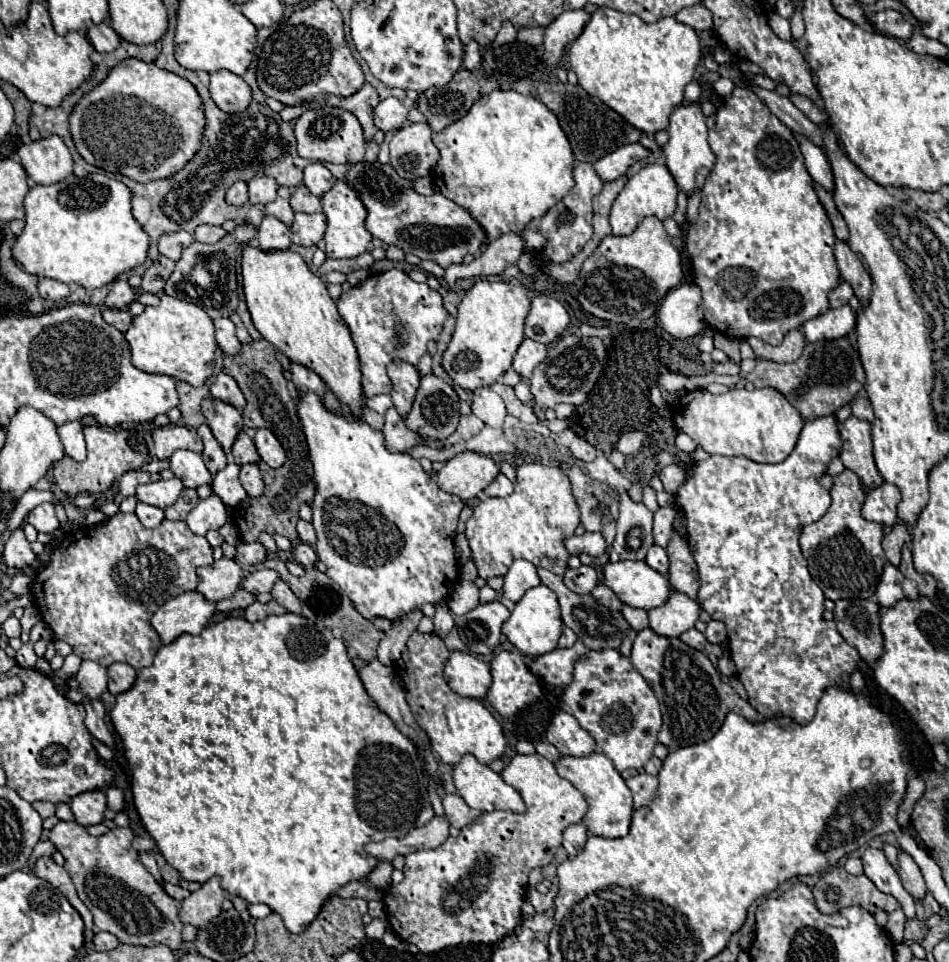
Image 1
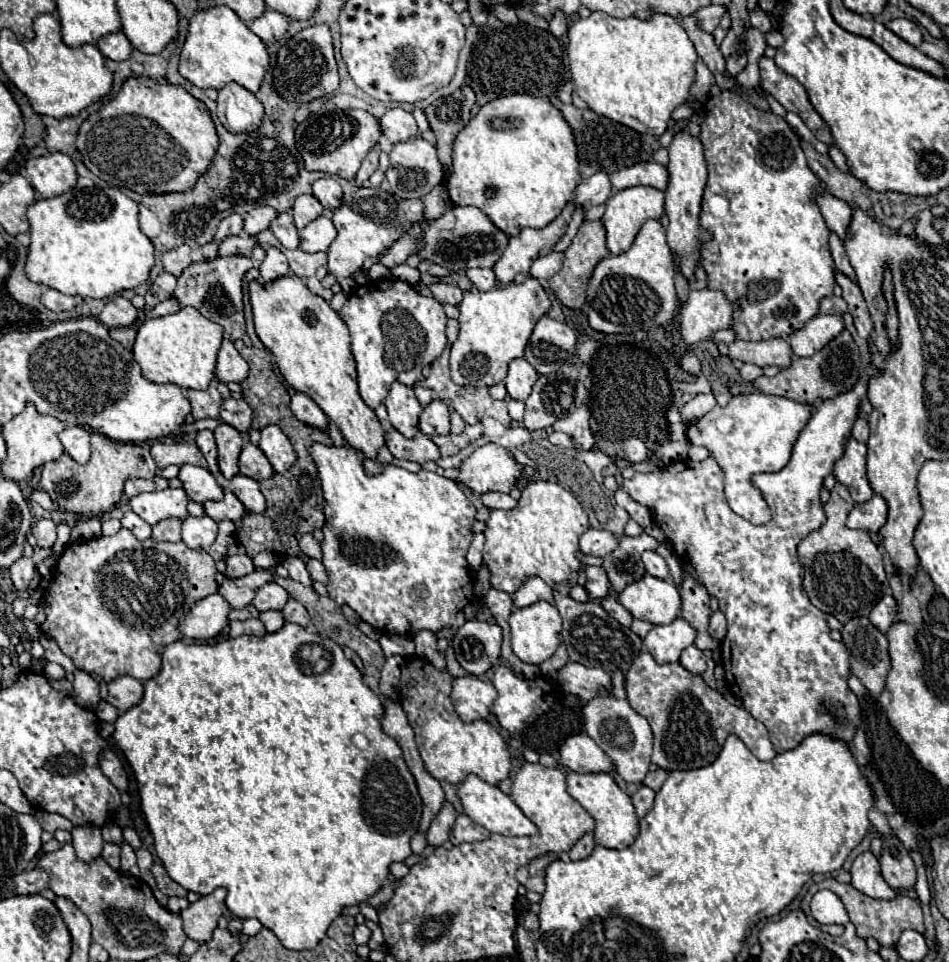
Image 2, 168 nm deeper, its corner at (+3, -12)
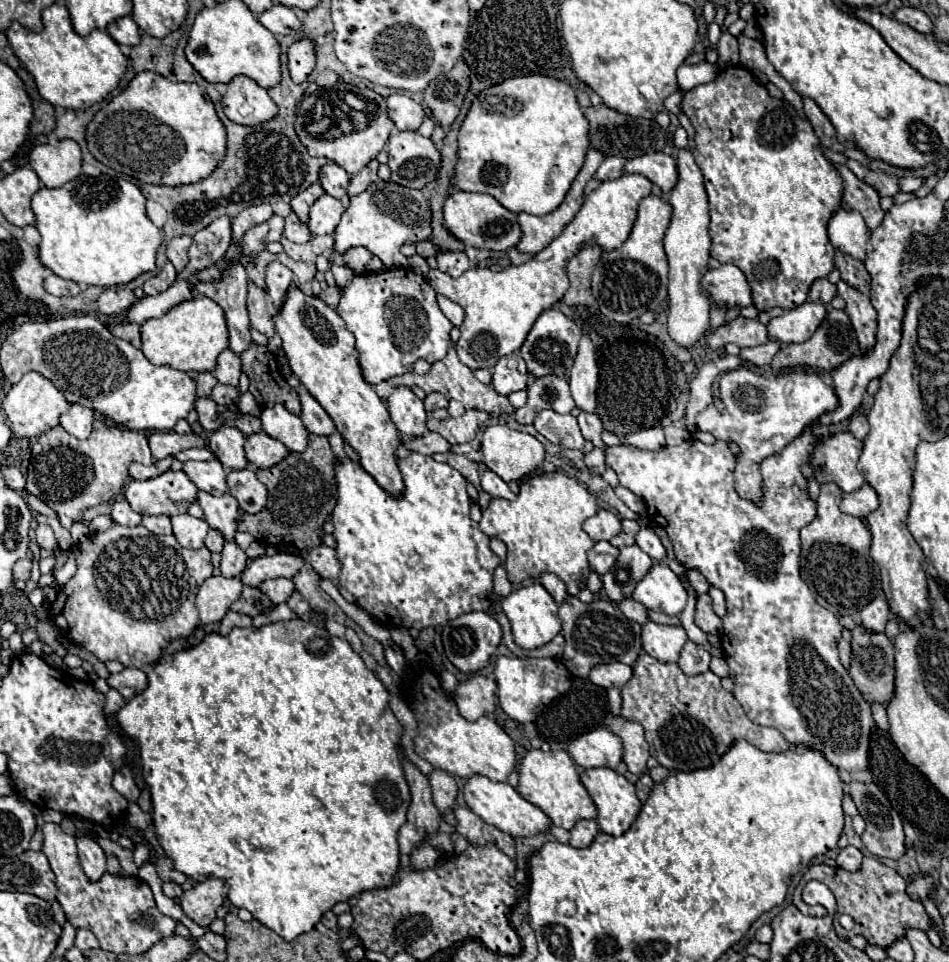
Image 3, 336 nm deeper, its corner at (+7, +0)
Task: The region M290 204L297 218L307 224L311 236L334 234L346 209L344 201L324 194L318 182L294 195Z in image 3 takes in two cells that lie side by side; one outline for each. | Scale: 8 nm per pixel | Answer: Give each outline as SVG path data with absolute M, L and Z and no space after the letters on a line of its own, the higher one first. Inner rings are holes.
M318 182L309 185L304 191L300 191L298 195L290 200L290 206L292 211L295 212L297 218L299 218L303 223L308 221L308 213L310 212L311 205L324 195L323 187Z
M324 194L311 205L306 222L311 236L334 234L341 216L345 212L344 201Z

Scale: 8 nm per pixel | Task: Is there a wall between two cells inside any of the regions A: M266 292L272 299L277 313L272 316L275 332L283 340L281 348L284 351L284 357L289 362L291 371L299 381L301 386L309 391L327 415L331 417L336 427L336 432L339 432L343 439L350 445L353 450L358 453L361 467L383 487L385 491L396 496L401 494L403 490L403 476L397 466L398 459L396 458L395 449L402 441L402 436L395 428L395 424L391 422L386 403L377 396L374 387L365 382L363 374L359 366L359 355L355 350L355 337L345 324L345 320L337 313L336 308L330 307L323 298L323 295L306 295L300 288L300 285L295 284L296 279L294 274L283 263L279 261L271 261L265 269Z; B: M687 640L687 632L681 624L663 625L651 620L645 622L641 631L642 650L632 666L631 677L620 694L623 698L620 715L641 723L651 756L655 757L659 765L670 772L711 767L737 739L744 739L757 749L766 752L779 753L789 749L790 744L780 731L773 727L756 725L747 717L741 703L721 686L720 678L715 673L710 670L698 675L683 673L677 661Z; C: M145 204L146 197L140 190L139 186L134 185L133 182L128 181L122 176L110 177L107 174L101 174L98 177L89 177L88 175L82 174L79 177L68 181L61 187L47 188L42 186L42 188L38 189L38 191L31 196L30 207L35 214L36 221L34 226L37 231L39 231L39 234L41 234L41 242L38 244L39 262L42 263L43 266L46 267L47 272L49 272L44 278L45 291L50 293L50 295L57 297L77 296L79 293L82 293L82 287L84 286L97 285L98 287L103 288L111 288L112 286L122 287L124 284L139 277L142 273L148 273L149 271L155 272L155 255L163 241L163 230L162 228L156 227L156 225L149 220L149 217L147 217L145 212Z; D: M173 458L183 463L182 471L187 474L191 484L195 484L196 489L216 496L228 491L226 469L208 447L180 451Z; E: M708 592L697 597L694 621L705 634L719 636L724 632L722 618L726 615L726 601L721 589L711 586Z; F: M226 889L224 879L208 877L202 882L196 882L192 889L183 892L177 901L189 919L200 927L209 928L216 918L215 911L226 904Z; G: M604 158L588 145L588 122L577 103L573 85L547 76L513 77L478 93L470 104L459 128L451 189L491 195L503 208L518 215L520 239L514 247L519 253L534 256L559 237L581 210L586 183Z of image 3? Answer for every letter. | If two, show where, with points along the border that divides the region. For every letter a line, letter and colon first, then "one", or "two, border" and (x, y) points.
A: two, border (295, 284), (292, 284), (286, 290), (277, 310)
B: two, border (641, 650), (662, 662), (676, 662)
C: two, border (49, 273), (51, 272), (62, 278), (73, 280), (81, 287)
D: two, border (216, 458), (209, 460), (190, 459), (182, 462)
E: two, border (708, 594), (712, 610), (721, 618)
F: one
G: two, border (589, 147), (562, 201), (553, 210), (541, 215), (526, 212), (518, 215)

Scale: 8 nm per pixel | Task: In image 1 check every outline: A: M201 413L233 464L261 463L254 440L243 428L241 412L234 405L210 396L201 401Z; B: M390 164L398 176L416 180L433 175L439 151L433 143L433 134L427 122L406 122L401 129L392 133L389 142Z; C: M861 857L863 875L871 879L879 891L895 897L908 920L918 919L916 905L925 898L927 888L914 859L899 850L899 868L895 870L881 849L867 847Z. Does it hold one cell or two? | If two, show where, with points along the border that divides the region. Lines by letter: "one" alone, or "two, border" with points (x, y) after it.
A: two, border (243, 429), (233, 440), (229, 457)
B: one
C: two, border (897, 870), (903, 888), (918, 901)

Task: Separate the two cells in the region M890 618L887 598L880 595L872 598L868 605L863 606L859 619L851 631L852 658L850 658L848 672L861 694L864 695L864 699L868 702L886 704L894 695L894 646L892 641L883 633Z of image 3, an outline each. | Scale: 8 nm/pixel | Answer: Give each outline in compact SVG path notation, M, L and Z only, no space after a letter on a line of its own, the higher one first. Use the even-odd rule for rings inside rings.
M880 595L872 598L868 605L863 606L858 621L863 624L865 629L883 632L890 618L891 614L887 598L884 595Z
M858 620L851 634L852 658L850 658L850 666L848 667L849 676L853 679L861 694L864 695L866 701L886 704L893 697L895 690L893 643L885 633L865 629Z

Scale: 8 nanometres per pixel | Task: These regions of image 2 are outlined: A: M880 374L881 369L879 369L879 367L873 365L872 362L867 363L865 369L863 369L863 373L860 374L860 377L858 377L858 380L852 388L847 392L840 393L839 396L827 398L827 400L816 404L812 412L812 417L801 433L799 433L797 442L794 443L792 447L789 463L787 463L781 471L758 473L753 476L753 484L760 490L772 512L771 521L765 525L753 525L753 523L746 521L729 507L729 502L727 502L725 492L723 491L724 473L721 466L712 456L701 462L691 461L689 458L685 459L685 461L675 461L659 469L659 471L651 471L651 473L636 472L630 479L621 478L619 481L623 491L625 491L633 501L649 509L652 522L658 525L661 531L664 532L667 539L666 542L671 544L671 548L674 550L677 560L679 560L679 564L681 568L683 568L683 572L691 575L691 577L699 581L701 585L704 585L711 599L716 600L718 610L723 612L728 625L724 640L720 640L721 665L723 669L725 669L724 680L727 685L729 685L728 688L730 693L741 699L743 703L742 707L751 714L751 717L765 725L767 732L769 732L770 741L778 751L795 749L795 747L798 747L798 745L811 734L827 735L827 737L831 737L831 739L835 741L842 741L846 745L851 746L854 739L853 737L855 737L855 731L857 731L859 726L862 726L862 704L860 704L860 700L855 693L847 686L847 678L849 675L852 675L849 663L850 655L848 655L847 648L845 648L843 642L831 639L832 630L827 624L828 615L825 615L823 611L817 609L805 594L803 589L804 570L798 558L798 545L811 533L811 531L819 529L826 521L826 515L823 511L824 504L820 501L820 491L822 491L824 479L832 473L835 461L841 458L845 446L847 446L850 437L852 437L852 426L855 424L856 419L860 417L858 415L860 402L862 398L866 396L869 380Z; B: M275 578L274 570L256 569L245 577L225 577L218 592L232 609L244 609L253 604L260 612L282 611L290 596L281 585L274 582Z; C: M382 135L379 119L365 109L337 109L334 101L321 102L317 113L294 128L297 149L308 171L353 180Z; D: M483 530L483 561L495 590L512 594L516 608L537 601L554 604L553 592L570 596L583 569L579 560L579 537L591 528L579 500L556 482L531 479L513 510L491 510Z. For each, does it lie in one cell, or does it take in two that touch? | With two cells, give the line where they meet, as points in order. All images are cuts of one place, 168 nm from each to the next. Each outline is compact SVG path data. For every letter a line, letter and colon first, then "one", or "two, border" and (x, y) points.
A: one
B: two, border (273, 582), (269, 581), (264, 584), (254, 594), (252, 603)
C: one
D: two, border (554, 590), (539, 576), (531, 576), (511, 593)

